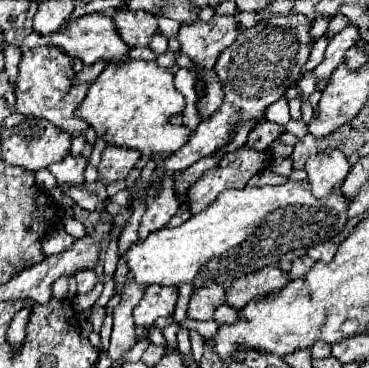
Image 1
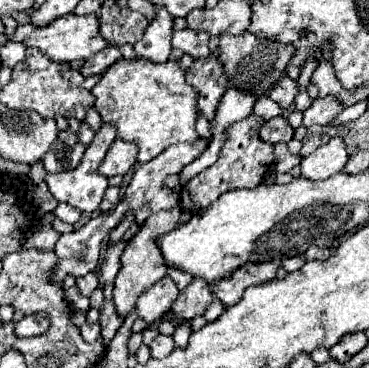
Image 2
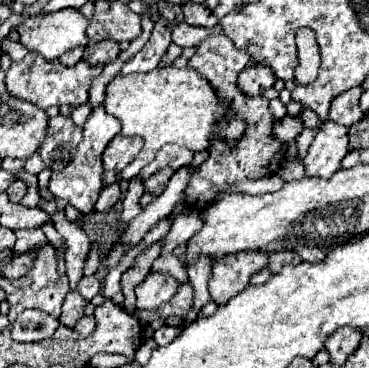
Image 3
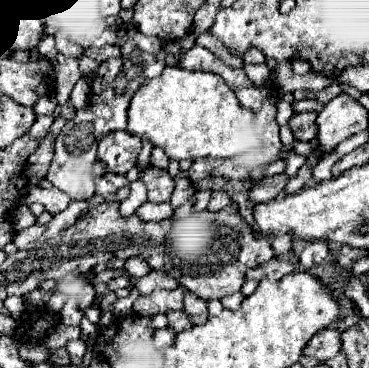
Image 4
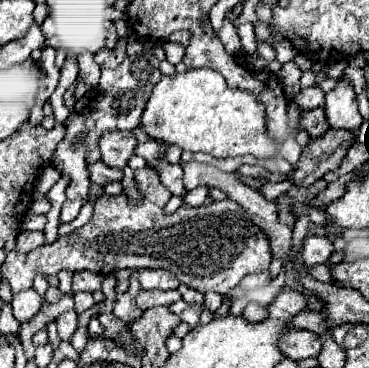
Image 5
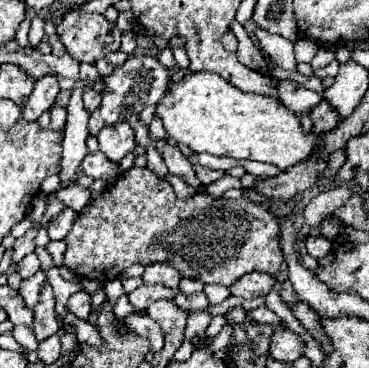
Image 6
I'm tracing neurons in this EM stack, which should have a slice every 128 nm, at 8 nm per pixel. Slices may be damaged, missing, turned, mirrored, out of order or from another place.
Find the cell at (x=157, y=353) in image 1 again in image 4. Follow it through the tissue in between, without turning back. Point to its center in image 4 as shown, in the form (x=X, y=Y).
(x=179, y=322)

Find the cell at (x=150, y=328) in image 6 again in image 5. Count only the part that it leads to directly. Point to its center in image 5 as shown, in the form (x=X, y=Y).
(x=126, y=309)

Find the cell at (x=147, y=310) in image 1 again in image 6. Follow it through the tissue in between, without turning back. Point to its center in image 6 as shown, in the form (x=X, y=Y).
(x=161, y=273)

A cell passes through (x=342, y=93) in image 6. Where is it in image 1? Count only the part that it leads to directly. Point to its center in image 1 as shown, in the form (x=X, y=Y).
(x=325, y=171)

